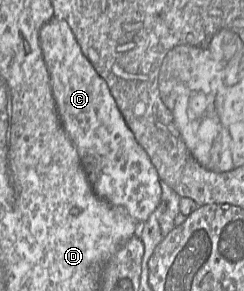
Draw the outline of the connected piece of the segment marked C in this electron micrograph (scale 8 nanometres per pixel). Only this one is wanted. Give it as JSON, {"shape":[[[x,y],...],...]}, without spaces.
{"shape":[[[52,17],[42,26],[39,37],[58,115],[95,193],[143,223],[161,202],[161,181],[156,168],[137,143],[106,82],[83,54],[67,22]]]}

